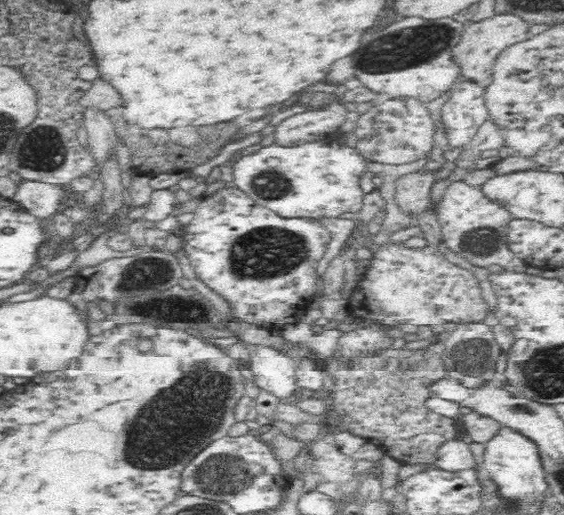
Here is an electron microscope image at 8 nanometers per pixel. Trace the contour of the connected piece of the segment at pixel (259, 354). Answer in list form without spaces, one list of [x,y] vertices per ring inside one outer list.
[[[246,344],[249,350],[250,361],[249,367],[255,377],[255,383],[260,389],[274,394],[283,402],[293,397],[293,393],[297,387],[298,373],[296,371],[297,361],[287,355],[286,349],[277,350],[273,347],[267,347],[259,344]]]

